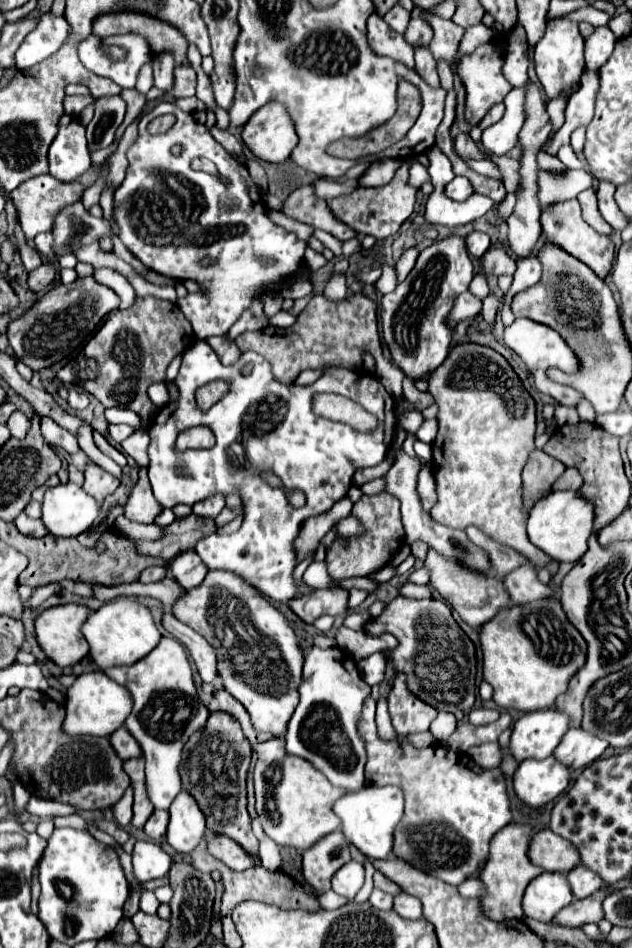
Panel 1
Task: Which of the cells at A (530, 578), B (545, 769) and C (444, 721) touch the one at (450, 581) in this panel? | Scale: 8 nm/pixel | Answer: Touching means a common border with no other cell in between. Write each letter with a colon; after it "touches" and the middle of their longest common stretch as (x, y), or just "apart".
A: touches (506, 591)
B: apart
C: apart

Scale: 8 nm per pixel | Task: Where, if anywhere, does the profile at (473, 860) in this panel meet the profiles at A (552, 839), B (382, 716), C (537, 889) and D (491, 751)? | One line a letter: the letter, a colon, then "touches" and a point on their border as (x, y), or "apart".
A: apart
B: touches (376, 728)
C: apart
D: touches (478, 764)

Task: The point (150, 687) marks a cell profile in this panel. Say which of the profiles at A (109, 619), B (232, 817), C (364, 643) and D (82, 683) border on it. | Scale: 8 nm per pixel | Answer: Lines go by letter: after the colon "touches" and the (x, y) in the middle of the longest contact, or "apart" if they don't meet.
A: touches (135, 661)
B: touches (183, 749)
C: apart
D: touches (126, 689)

